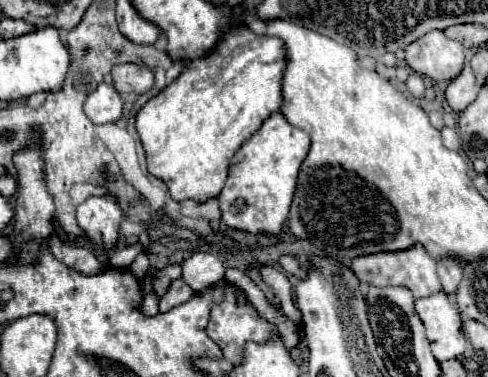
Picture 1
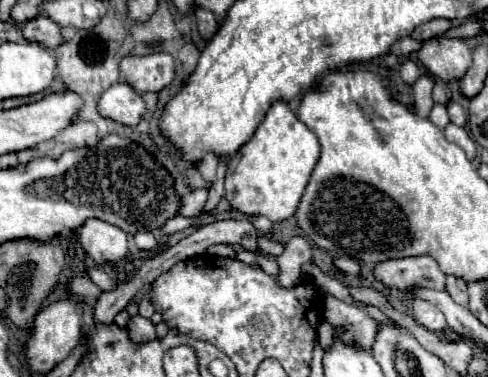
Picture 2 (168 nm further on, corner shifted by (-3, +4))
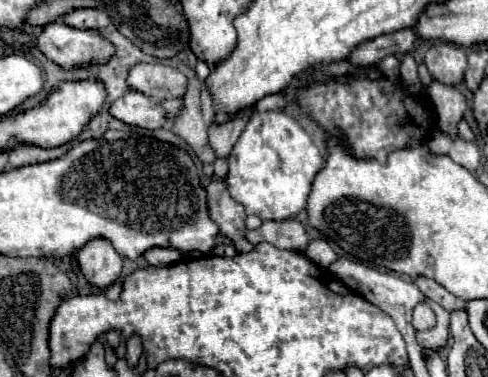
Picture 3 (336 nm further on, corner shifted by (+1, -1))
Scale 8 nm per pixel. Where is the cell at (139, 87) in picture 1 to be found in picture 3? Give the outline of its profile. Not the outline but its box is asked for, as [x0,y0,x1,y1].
[128,62,188,102]

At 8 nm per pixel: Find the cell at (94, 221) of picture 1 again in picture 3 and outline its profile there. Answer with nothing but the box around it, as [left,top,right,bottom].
[78,238,122,288]

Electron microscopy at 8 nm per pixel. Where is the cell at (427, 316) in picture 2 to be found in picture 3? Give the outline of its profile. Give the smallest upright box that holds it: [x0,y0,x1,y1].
[412,302,436,330]

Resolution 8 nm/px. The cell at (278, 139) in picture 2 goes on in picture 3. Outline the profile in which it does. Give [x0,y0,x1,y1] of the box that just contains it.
[228,112,324,220]

